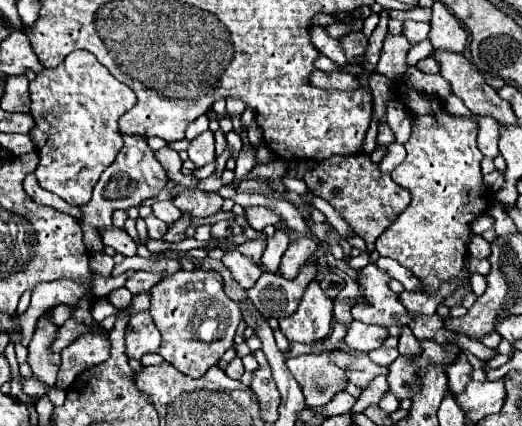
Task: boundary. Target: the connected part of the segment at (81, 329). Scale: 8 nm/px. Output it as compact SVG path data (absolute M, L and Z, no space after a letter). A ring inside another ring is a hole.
M69 319L58 328L56 333L56 338L51 345L51 350L53 352L60 352L64 347L67 347L78 335L82 335L82 333L86 333L86 331L99 331L103 329L99 324L92 325L92 327L86 327L86 325L82 325L73 319Z

